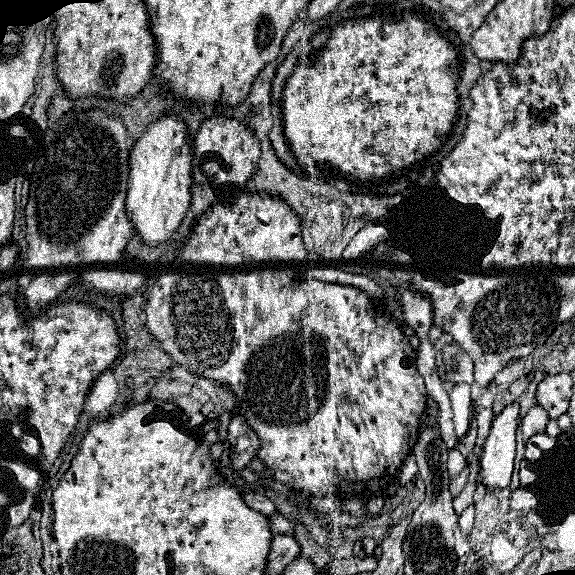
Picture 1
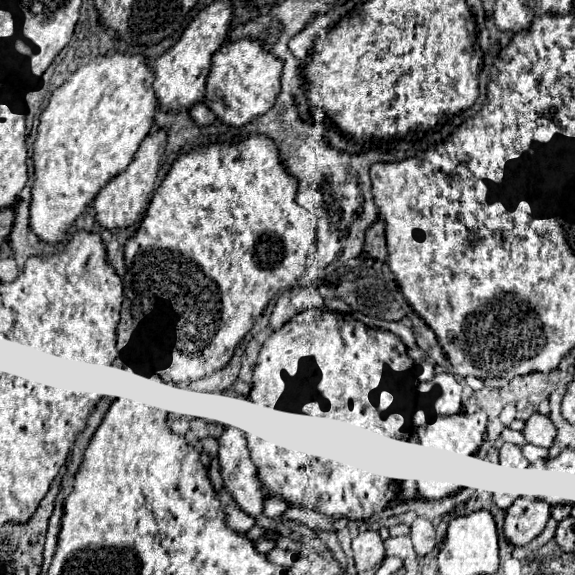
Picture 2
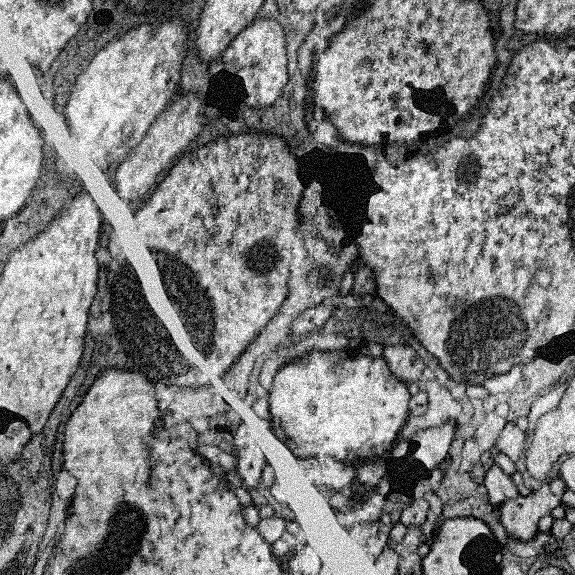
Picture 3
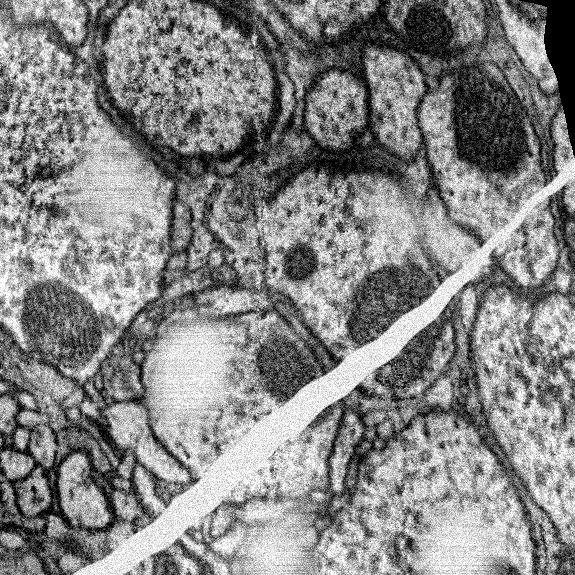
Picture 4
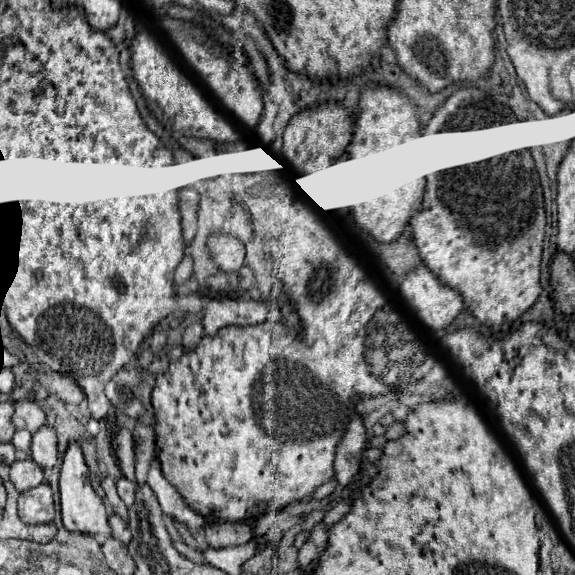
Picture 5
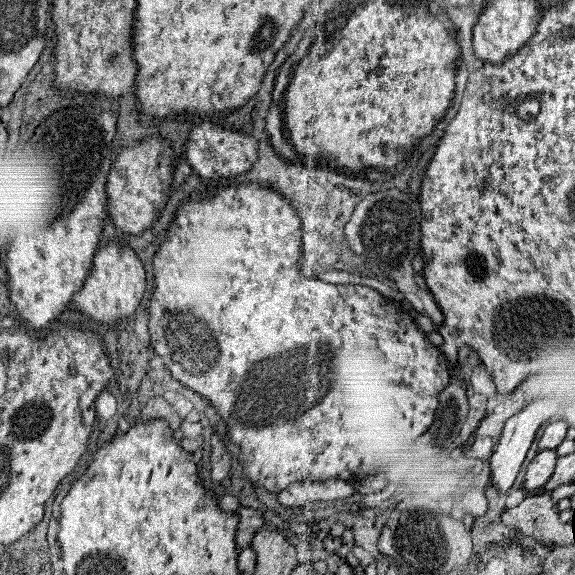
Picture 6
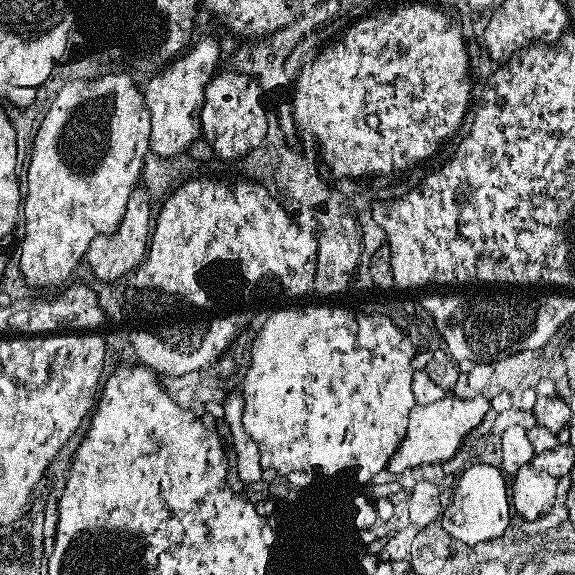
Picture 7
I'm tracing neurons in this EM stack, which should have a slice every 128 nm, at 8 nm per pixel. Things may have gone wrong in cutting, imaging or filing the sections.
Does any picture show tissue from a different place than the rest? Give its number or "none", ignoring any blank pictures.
none

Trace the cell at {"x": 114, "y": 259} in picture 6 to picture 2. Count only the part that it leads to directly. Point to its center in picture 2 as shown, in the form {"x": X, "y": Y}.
{"x": 122, "y": 201}

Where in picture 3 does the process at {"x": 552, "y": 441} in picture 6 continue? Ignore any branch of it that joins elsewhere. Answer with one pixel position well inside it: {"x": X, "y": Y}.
{"x": 499, "y": 485}

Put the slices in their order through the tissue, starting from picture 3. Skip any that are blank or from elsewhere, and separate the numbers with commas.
3, 2, 7, 4, 5, 1, 6

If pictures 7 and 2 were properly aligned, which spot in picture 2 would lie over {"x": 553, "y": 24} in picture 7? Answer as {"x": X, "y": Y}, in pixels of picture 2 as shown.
{"x": 556, "y": 0}

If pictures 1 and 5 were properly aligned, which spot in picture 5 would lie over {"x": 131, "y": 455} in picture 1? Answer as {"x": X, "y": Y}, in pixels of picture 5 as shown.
{"x": 465, "y": 469}

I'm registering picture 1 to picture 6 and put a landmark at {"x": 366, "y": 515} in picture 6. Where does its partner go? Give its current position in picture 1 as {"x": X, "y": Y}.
{"x": 391, "y": 530}

